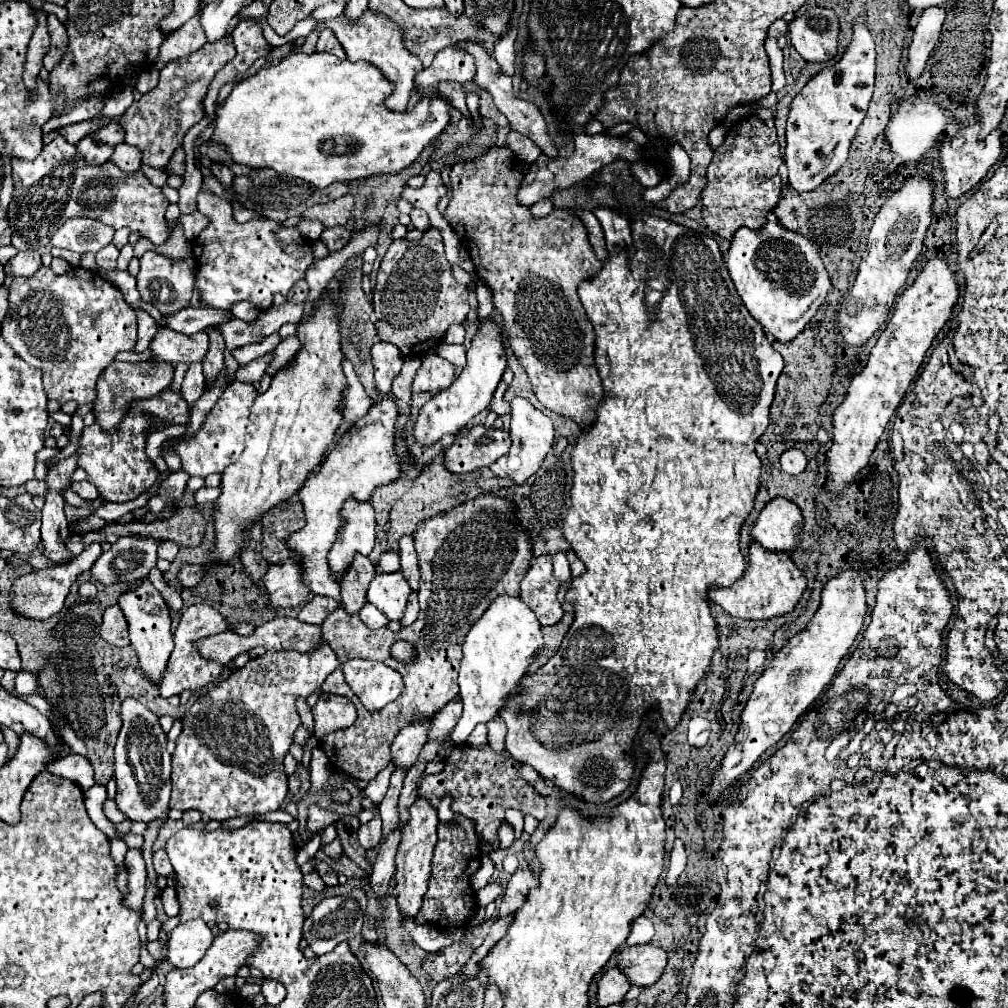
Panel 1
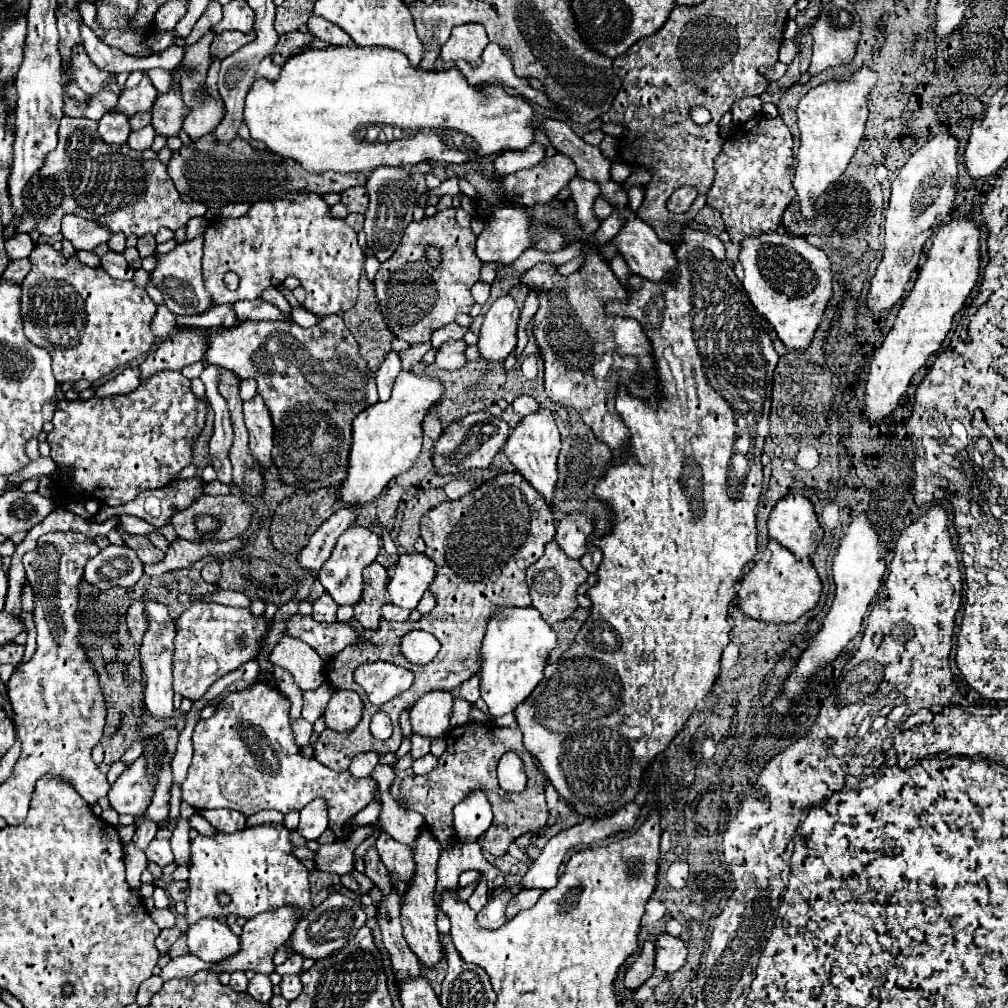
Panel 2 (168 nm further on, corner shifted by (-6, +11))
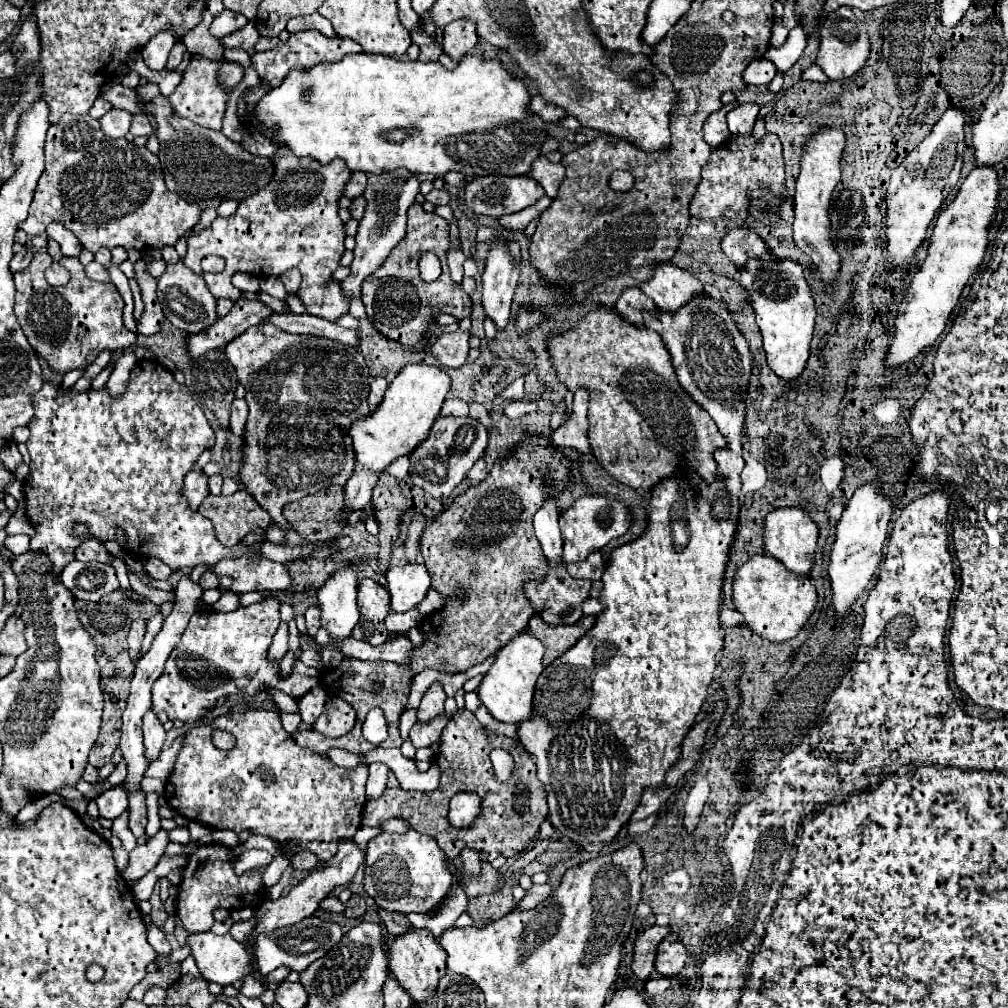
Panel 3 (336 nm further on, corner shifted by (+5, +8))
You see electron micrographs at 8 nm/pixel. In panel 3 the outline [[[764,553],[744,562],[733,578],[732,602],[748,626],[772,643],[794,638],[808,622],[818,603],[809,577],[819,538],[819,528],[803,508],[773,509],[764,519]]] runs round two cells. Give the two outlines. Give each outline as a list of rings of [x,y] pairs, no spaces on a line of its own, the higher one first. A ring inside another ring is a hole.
[[[803,508],[773,509],[764,519],[764,553],[780,560],[793,575],[807,576],[812,569],[819,538],[819,528]]]
[[[766,553],[750,557],[738,568],[733,580],[732,602],[744,616],[744,625],[772,643],[784,643],[794,638],[818,603],[818,594],[809,575],[793,575],[780,560]]]

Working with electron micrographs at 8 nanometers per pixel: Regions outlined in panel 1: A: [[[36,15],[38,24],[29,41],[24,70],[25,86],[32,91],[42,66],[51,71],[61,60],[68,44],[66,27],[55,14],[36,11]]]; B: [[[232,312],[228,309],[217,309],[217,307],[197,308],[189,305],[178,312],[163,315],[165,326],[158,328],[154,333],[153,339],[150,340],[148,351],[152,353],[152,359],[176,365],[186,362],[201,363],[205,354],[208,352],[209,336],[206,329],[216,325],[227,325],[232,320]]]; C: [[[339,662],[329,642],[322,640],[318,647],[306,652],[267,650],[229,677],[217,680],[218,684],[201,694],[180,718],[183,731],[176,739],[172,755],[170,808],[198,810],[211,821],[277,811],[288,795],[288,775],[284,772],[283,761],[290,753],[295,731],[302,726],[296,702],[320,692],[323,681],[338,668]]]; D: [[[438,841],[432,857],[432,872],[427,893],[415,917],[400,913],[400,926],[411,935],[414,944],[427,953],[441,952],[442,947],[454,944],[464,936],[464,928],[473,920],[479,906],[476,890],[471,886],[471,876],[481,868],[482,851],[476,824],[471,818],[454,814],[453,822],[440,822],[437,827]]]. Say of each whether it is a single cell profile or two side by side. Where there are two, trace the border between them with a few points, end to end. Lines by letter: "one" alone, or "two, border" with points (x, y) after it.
A: two, border (48, 14), (45, 18), (48, 47), (41, 57), (42, 65)
B: two, border (164, 326), (174, 331), (179, 331), (182, 334), (205, 331)
C: one
D: two, border (414, 917), (415, 923), (426, 923), (440, 931), (451, 931), (457, 927), (463, 929)

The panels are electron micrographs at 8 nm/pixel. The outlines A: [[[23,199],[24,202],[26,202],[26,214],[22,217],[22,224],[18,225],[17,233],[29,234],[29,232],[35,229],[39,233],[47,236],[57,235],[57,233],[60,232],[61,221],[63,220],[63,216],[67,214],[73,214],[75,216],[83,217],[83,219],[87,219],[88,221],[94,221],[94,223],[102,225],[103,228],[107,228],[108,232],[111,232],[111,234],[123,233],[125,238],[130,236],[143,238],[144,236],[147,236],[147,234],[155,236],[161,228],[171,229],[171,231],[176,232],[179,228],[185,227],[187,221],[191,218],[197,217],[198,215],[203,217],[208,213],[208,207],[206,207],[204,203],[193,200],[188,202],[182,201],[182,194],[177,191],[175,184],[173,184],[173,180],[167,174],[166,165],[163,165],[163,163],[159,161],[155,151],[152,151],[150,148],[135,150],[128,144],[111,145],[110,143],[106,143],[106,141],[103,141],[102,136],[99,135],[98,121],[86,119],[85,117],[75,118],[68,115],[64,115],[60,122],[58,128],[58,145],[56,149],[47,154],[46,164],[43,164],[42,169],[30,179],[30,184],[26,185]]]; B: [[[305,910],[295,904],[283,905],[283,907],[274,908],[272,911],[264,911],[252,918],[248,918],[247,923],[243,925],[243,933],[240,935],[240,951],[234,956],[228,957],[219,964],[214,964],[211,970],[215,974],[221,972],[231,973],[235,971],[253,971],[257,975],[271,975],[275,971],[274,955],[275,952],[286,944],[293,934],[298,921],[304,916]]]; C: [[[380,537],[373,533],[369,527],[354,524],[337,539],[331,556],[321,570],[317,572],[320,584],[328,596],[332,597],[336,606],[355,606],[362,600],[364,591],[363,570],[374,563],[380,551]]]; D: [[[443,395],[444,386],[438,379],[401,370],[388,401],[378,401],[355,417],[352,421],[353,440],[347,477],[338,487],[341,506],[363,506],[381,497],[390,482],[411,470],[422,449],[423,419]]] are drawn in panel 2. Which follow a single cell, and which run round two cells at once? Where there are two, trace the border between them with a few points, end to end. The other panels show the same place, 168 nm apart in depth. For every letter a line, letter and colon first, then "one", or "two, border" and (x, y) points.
A: one
B: one
C: one
D: one

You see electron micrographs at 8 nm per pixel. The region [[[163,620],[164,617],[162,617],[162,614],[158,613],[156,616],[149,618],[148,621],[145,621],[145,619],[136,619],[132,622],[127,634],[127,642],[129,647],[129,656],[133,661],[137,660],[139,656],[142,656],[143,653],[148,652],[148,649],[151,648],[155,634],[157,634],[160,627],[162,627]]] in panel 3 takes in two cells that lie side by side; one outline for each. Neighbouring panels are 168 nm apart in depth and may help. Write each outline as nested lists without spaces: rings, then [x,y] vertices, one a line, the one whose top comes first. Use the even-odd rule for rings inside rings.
[[[158,613],[156,616],[149,618],[149,620],[146,621],[145,635],[142,640],[142,647],[139,656],[142,656],[143,653],[148,652],[148,649],[151,648],[155,634],[157,634],[160,627],[162,627],[163,620],[164,617],[162,617],[162,614]]]
[[[136,619],[132,622],[127,634],[129,656],[133,661],[137,660],[140,655],[142,640],[144,639],[145,635],[145,628],[145,619]]]

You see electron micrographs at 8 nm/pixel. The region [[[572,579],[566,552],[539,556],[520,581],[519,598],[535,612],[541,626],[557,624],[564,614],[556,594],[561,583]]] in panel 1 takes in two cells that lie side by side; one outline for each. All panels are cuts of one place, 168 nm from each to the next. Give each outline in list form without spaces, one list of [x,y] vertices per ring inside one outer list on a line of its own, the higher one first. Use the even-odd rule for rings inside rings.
[[[556,552],[550,555],[552,560],[553,577],[558,580],[558,583],[567,583],[572,579],[570,562],[566,556],[566,552]]]
[[[550,555],[534,559],[520,581],[519,598],[535,612],[541,626],[557,624],[564,614],[556,596],[558,588],[560,583],[553,577]]]

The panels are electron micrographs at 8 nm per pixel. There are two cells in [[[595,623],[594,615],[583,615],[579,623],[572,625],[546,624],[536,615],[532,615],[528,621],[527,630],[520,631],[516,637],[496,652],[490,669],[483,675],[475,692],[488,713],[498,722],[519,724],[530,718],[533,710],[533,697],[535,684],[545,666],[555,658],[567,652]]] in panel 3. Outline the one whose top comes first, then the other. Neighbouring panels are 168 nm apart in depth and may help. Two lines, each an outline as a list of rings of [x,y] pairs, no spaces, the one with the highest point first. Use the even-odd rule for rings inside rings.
[[[536,615],[528,621],[527,630],[544,644],[543,666],[548,666],[555,658],[567,652],[595,623],[594,615],[583,615],[579,623],[572,625],[546,624]]]
[[[528,630],[520,631],[516,637],[496,652],[490,669],[483,675],[475,692],[488,713],[498,722],[519,724],[530,718],[533,710],[535,684],[544,671],[544,644]]]

